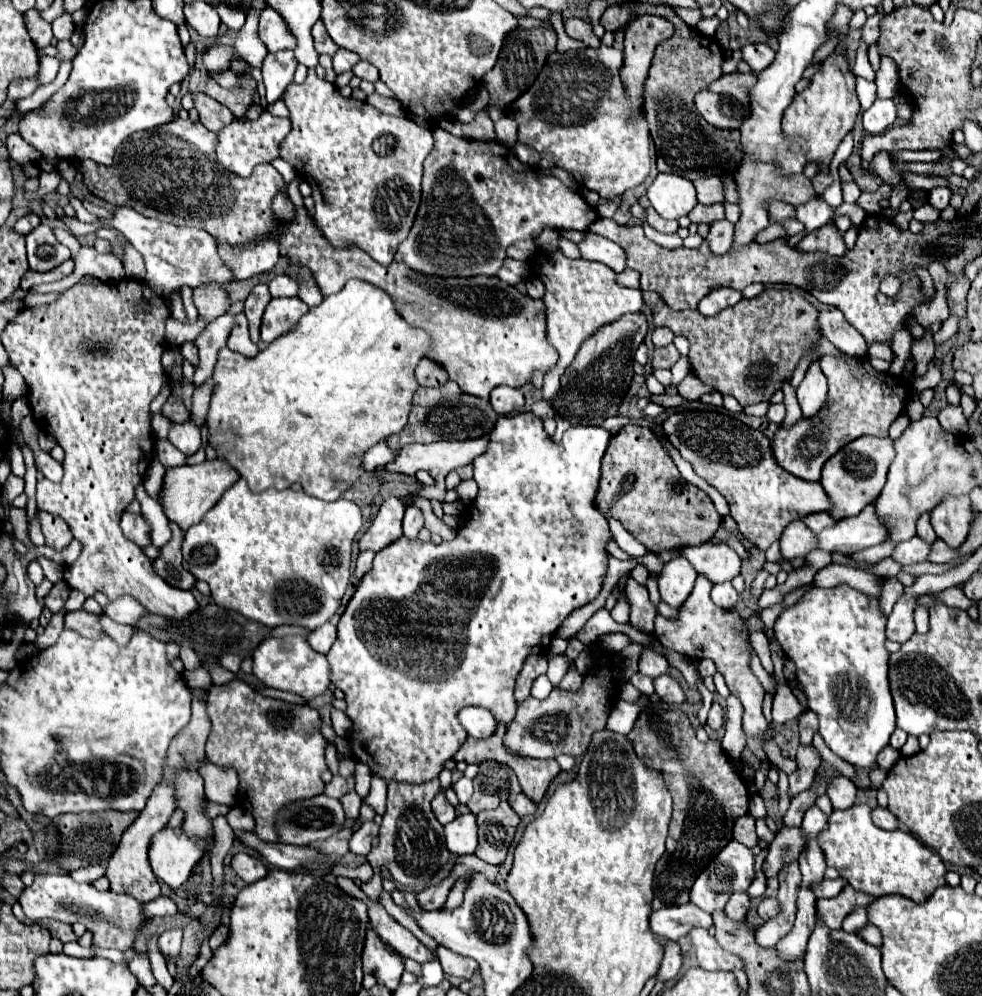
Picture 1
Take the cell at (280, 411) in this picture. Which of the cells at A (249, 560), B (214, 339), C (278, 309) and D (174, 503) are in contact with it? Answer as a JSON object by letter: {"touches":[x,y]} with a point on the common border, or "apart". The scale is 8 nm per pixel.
{"A":{"touches":[264,489]},"B":{"touches":[216,360]},"C":{"touches":[291,328]},"D":{"touches":[230,464]}}

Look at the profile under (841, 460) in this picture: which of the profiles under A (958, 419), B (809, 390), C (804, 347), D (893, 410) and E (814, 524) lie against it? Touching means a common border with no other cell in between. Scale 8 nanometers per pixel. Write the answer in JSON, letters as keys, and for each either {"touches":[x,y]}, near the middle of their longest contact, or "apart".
{"A":"apart","B":"apart","C":"apart","D":{"touches":[845,445]},"E":{"touches":[830,516]}}

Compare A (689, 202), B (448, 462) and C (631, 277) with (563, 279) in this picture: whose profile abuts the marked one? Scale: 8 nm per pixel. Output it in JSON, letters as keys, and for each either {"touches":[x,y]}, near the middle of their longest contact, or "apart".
{"A":"apart","B":"apart","C":{"touches":[622,285]}}

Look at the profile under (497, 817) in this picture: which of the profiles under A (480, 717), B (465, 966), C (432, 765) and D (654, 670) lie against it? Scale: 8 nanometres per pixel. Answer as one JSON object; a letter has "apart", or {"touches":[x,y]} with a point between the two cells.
{"A":"apart","B":"apart","C":"apart","D":"apart"}

